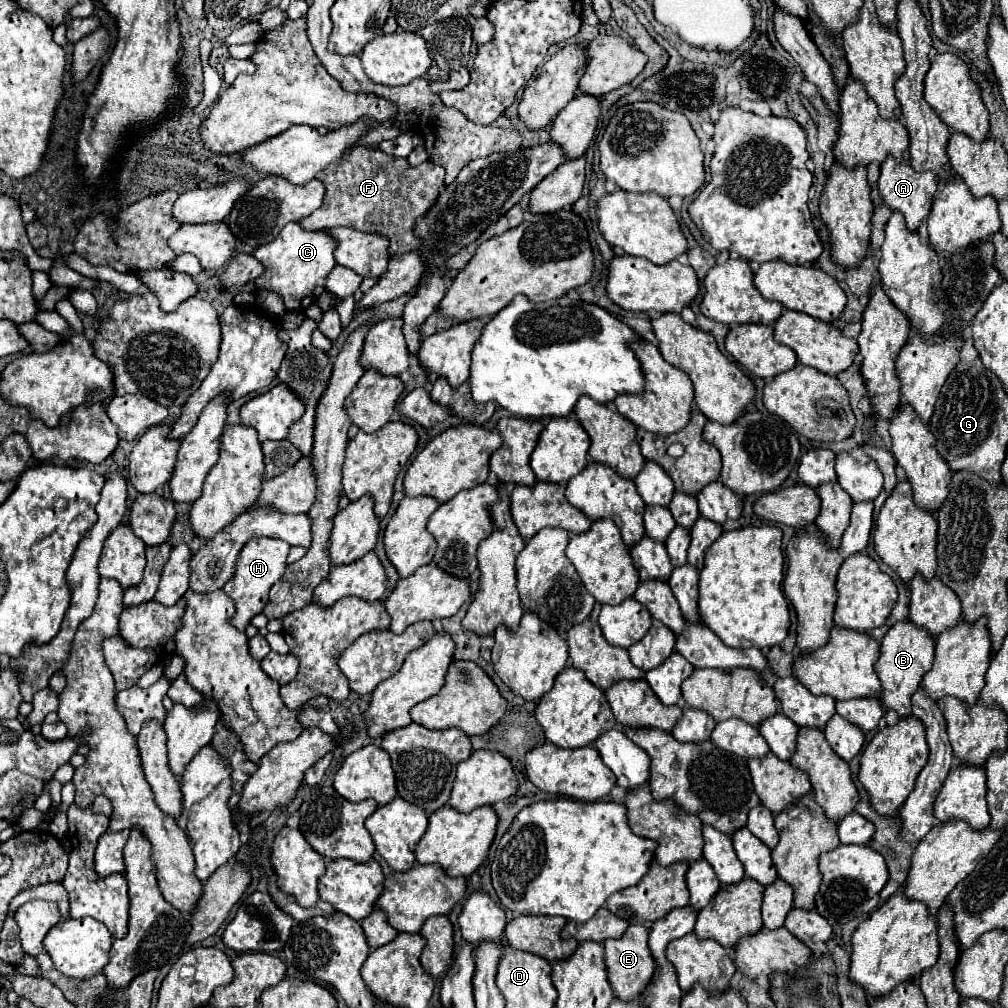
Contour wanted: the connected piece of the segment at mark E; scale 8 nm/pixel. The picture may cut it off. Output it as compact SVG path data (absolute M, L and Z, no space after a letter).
M637 924L637 926L629 926L621 938L617 938L617 940L609 938L603 942L609 984L613 986L617 998L623 1002L637 1000L653 976L655 966L653 966L653 956L651 956L649 946L647 946L647 938L649 938L649 928Z

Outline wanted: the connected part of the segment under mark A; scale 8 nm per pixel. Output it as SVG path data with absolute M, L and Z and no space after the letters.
M887 158L881 164L881 178L879 178L879 192L893 210L903 212L907 228L917 230L921 220L929 214L933 196L939 188L939 176L935 172L917 172L913 166L909 166L909 160L897 162L897 158Z

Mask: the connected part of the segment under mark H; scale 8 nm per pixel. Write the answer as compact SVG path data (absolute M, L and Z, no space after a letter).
M251 538L247 546L243 546L237 562L235 562L235 574L233 578L223 586L223 592L233 598L237 614L231 620L231 624L245 632L253 616L261 614L265 608L265 602L269 600L269 590L279 578L285 574L287 568L287 554L289 554L289 544L283 540L273 540L273 538Z

